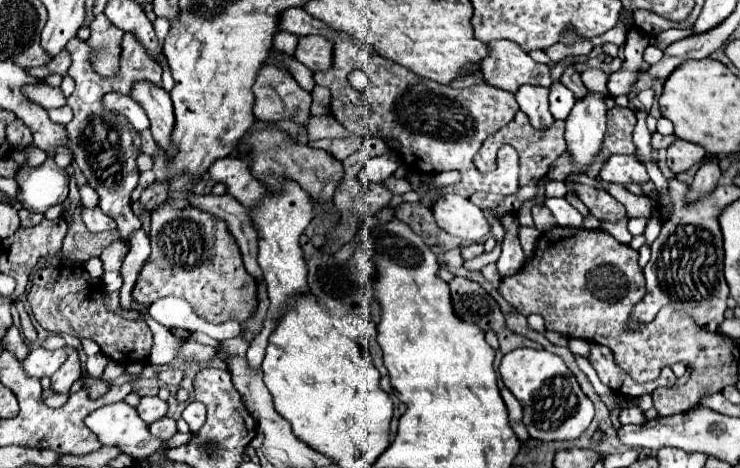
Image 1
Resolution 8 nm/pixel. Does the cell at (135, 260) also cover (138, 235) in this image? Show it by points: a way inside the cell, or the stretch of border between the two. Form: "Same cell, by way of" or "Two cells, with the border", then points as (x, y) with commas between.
Same cell, by way of (142, 248)

